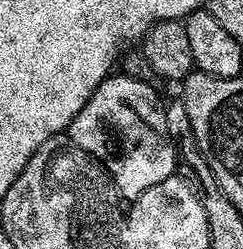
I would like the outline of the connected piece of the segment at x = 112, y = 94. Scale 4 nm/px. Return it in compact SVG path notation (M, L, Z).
M109 74L93 90L89 102L81 106L77 118L73 118L69 129L71 141L99 161L112 184L124 198L134 198L145 194L149 186L165 182L165 178L176 175L177 145L167 132L167 114L164 101L159 101L159 92L147 80L135 76L115 76Z

